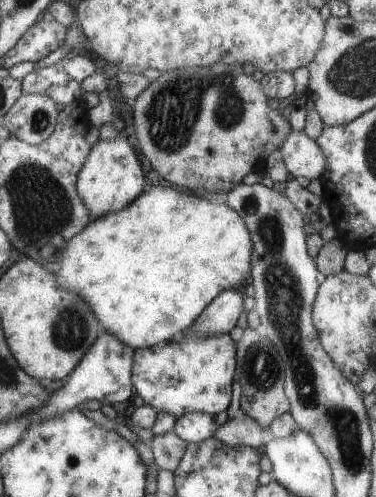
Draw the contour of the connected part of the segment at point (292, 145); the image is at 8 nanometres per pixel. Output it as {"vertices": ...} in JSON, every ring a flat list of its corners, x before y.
{"vertices":[[293,130,281,151,292,178,304,176,313,181,322,178,327,172,327,156,318,141,305,130]]}

